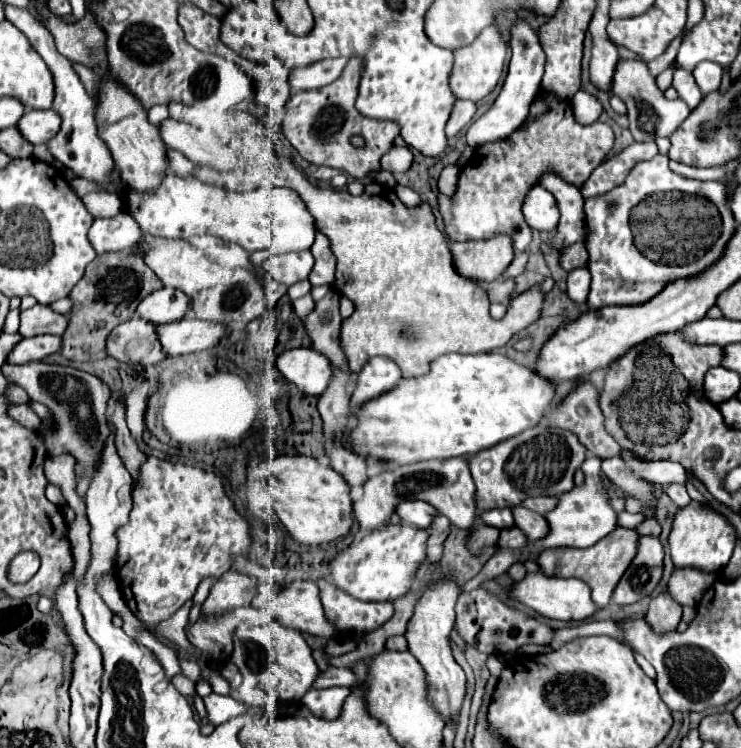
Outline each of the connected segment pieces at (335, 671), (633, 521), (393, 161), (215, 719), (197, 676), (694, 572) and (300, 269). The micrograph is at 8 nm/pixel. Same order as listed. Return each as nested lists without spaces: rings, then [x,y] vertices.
[[[329,668],[325,672],[321,672],[317,676],[317,680],[313,682],[313,690],[323,690],[323,688],[331,688],[331,686],[355,686],[357,678],[349,668]]]
[[[619,512],[617,514],[617,524],[623,528],[635,528],[637,524],[641,524],[645,518],[641,514],[629,514],[629,512]]]
[[[393,146],[383,158],[381,158],[381,168],[387,172],[405,172],[409,170],[413,162],[413,154],[407,146]]]
[[[209,694],[205,700],[207,706],[207,718],[211,724],[223,724],[235,716],[247,714],[251,706],[231,698],[231,696],[219,696],[219,694]]]
[[[183,660],[183,662],[181,662],[181,670],[183,670],[183,674],[185,674],[189,680],[193,680],[193,682],[199,682],[199,680],[201,680],[201,668],[199,668],[199,664],[189,662],[189,660]]]
[[[675,568],[669,578],[669,592],[679,604],[695,606],[705,590],[713,586],[713,582],[719,578],[715,572],[703,572],[699,568]]]
[[[311,250],[305,252],[289,252],[289,254],[277,254],[269,256],[263,262],[263,270],[269,278],[283,286],[293,286],[299,280],[305,280],[313,268],[313,256]]]

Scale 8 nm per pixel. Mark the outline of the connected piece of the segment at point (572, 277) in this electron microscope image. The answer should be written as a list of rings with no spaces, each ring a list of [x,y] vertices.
[[[575,268],[567,276],[567,294],[575,302],[585,302],[585,296],[589,294],[589,270],[587,268]]]

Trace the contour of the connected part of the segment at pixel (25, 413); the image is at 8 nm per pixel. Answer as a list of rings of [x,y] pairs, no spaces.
[[[11,404],[7,412],[9,412],[9,416],[13,420],[17,420],[21,426],[25,426],[29,430],[37,430],[39,424],[41,424],[41,418],[27,404],[19,404],[19,406],[17,404]]]

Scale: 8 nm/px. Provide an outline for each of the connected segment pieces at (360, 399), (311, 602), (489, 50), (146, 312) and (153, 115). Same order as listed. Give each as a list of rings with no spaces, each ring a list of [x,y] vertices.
[[[375,356],[367,360],[357,376],[357,388],[353,392],[351,408],[357,408],[357,404],[365,404],[365,400],[371,400],[381,392],[387,392],[387,388],[393,388],[393,384],[397,384],[397,380],[401,380],[401,370],[391,358]]]
[[[295,582],[275,594],[273,612],[275,618],[287,628],[323,638],[335,638],[339,634],[325,618],[319,588],[313,582]]]
[[[491,24],[489,28],[485,28],[469,46],[453,50],[455,60],[453,60],[453,68],[451,68],[451,76],[449,76],[449,86],[451,86],[453,94],[457,98],[465,98],[465,100],[473,100],[473,102],[485,98],[495,88],[495,84],[501,76],[505,52],[507,52],[507,46],[505,46],[499,24]]]
[[[161,288],[143,298],[135,314],[151,324],[165,324],[183,318],[187,310],[189,310],[189,296],[185,296],[175,288]]]
[[[153,106],[147,114],[149,114],[149,122],[159,126],[163,120],[169,118],[169,108],[167,106]]]

